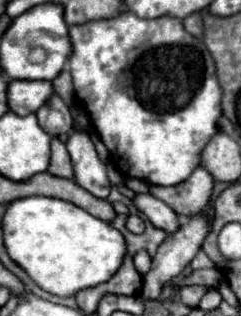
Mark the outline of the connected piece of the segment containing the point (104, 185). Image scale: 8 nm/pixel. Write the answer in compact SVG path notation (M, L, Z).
M73 131L65 145L73 161L75 181L91 195L107 199L111 191L111 183L107 179L107 167L99 159L91 137L85 131Z

